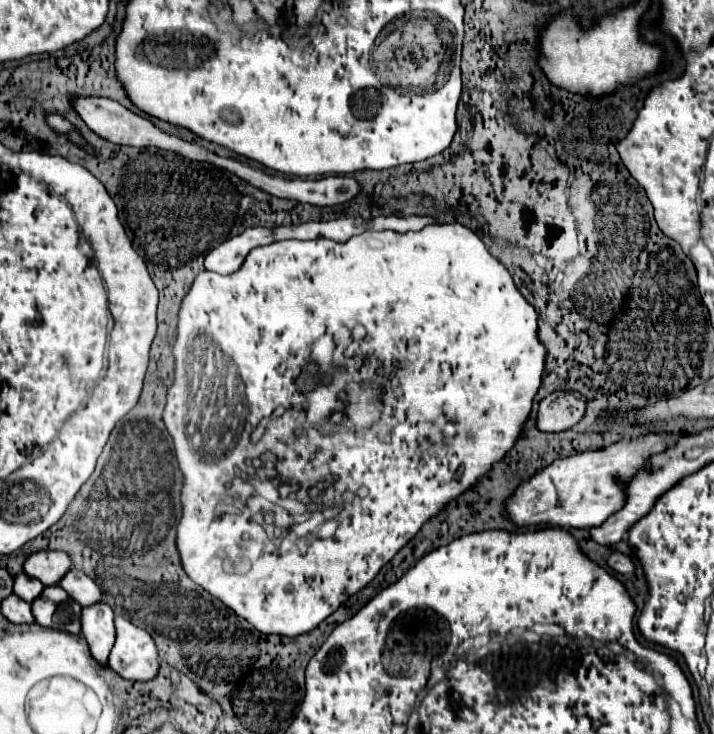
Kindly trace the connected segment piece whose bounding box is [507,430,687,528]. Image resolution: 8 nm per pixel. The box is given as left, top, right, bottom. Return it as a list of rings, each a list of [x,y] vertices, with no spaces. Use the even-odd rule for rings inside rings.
[[[649,432],[637,438],[621,438],[619,442],[595,450],[581,452],[569,458],[555,460],[547,468],[531,476],[507,500],[509,518],[517,526],[559,526],[559,528],[595,528],[601,526],[613,512],[625,506],[625,488],[639,470],[645,470],[653,454],[663,454],[665,448],[687,436],[679,432]]]

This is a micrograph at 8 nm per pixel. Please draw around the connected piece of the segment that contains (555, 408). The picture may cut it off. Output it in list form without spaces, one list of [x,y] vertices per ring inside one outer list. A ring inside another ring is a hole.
[[[555,392],[539,404],[537,428],[543,432],[563,432],[573,428],[587,408],[587,398],[579,392]]]

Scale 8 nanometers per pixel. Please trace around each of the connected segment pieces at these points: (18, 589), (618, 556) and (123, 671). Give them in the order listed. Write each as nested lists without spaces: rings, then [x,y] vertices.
[[[17,574],[17,584],[15,584],[15,594],[19,598],[23,598],[25,602],[33,602],[41,592],[43,592],[43,584],[37,578],[31,578],[27,574]]]
[[[613,552],[607,562],[609,562],[609,566],[611,566],[615,572],[619,572],[619,574],[631,574],[631,572],[635,572],[635,560],[633,560],[631,556],[627,556],[627,554]]]
[[[115,618],[117,640],[109,656],[109,668],[131,682],[149,682],[159,674],[159,654],[153,638],[129,620]]]

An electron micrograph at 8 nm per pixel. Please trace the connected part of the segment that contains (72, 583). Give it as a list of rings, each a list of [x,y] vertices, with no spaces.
[[[81,570],[69,572],[69,576],[65,576],[65,580],[61,580],[59,586],[65,588],[69,596],[75,596],[75,600],[79,600],[81,606],[93,606],[93,604],[103,602],[103,594],[99,586],[95,584],[95,580],[83,574]]]

